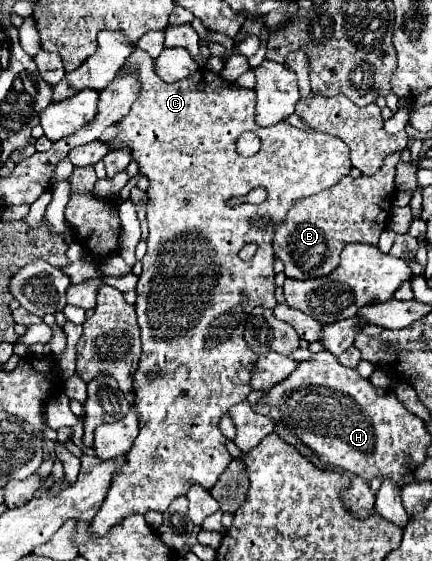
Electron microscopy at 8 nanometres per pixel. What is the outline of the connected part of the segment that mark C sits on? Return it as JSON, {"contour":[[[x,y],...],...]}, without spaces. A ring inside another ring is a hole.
{"contour":[[[136,49],[128,59],[126,63],[122,65],[122,69],[118,71],[118,75],[124,75],[124,73],[136,73],[138,77],[138,83],[140,83],[140,93],[132,105],[132,111],[118,123],[120,131],[118,135],[106,143],[108,151],[114,151],[114,149],[128,149],[132,153],[132,159],[138,163],[138,169],[140,173],[150,181],[150,187],[148,187],[148,205],[146,205],[146,211],[148,211],[148,253],[144,255],[142,259],[142,275],[138,279],[138,285],[136,285],[136,293],[138,293],[138,299],[136,299],[136,315],[138,315],[138,327],[140,327],[140,335],[142,335],[142,357],[140,357],[140,365],[134,373],[134,401],[132,405],[136,407],[136,413],[138,413],[138,421],[140,421],[140,433],[132,445],[132,449],[126,453],[126,459],[124,459],[124,465],[118,467],[114,471],[114,477],[112,477],[112,485],[108,489],[108,495],[102,503],[102,507],[98,509],[96,517],[92,519],[90,523],[90,533],[94,537],[102,537],[106,535],[114,525],[118,525],[118,521],[122,521],[124,517],[128,515],[134,515],[134,513],[148,513],[148,511],[158,511],[158,513],[164,513],[170,503],[180,497],[180,495],[186,495],[190,485],[200,485],[204,489],[212,489],[214,483],[218,481],[218,477],[222,475],[222,471],[228,467],[228,463],[232,461],[232,455],[228,453],[226,449],[226,437],[222,435],[218,423],[224,415],[228,415],[230,407],[236,405],[236,403],[242,403],[246,401],[248,393],[252,391],[252,385],[250,385],[250,379],[252,379],[252,371],[256,367],[256,361],[258,361],[258,355],[246,345],[244,341],[244,325],[246,325],[246,317],[252,313],[254,307],[268,307],[268,309],[274,309],[276,305],[276,299],[274,299],[274,291],[276,291],[276,283],[274,283],[274,251],[272,251],[272,231],[274,227],[278,227],[278,223],[284,221],[288,209],[292,203],[296,203],[298,199],[306,197],[306,195],[314,195],[322,189],[328,189],[330,185],[336,185],[344,175],[350,173],[352,169],[352,163],[350,163],[350,149],[346,147],[344,141],[328,135],[328,133],[310,133],[310,131],[302,131],[302,129],[296,129],[288,123],[278,123],[274,127],[258,127],[256,121],[254,121],[254,91],[250,89],[244,89],[244,87],[238,87],[234,83],[228,83],[222,75],[206,69],[206,67],[200,67],[198,73],[192,73],[190,77],[182,79],[182,81],[176,81],[176,83],[164,83],[156,71],[154,71],[154,63],[152,63],[152,57],[142,51],[142,49]],[[244,131],[252,131],[260,137],[260,151],[252,157],[242,157],[238,151],[236,151],[236,141],[238,137],[244,133]],[[254,187],[262,187],[266,191],[266,201],[260,203],[260,205],[250,205],[250,203],[244,203],[240,207],[228,207],[226,201],[232,199],[232,197],[242,197],[242,195],[248,195]],[[250,217],[268,217],[270,223],[266,223],[264,229],[258,229],[254,227],[252,223],[248,223]],[[246,243],[256,243],[258,245],[258,251],[252,259],[248,261],[242,261],[238,257],[240,249],[246,245]]]}

